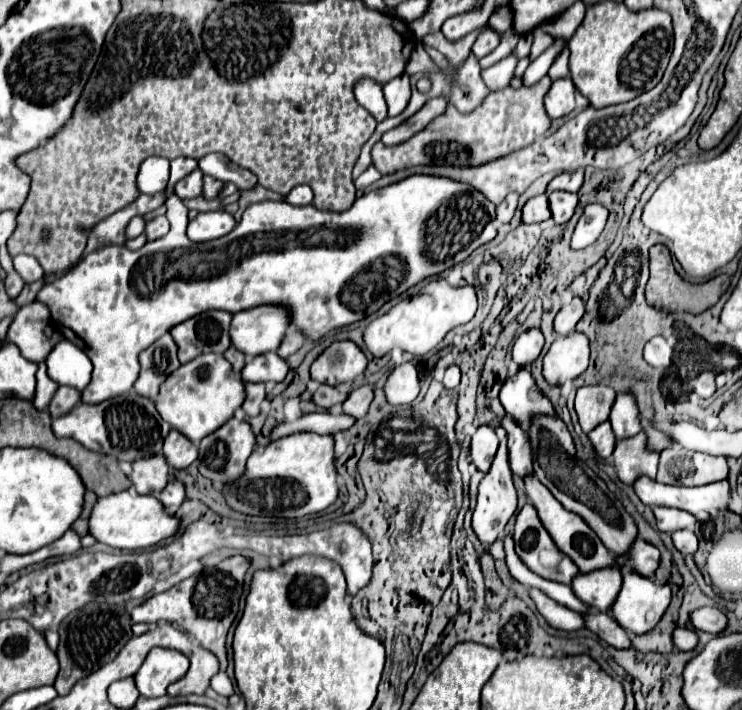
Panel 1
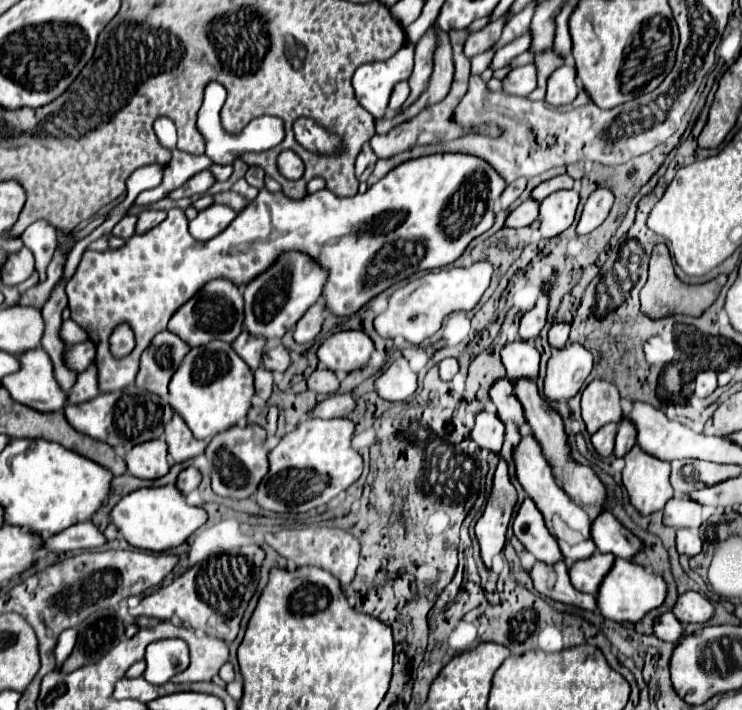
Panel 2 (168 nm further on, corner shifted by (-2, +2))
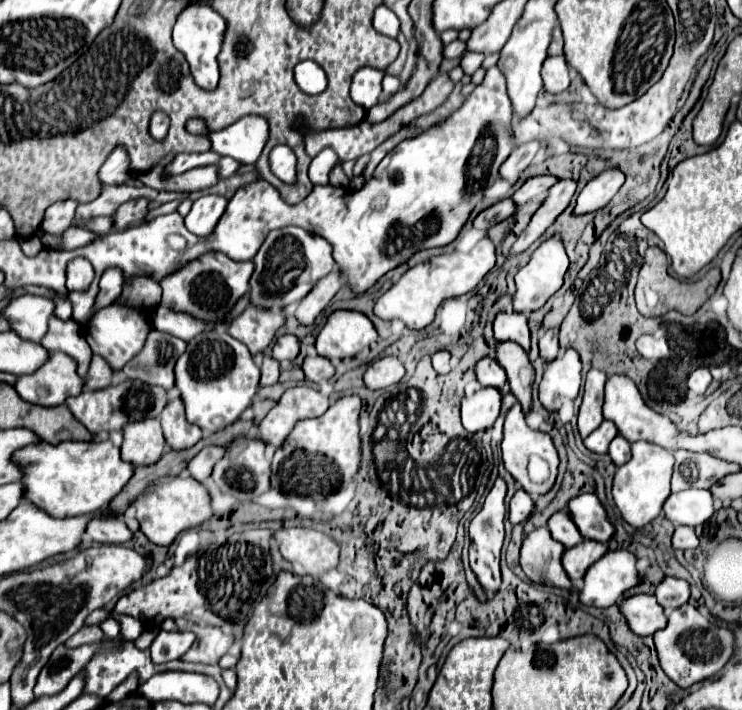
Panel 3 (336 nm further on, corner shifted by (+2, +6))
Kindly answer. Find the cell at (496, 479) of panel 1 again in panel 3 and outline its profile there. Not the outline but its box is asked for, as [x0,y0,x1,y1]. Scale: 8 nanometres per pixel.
[469,478,507,596]

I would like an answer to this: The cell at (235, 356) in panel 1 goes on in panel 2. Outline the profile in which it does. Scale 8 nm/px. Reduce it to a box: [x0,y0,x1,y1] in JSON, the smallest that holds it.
[231,332,265,370]

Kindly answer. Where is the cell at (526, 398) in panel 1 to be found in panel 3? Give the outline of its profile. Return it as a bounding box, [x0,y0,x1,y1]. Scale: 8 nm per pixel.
[493,312,529,350]

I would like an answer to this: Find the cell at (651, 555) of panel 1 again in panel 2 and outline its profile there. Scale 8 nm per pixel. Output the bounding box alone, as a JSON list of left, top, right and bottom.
[591,512,645,560]

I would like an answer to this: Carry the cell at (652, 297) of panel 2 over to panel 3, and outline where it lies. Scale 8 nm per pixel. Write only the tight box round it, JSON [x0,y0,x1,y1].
[635,246,721,316]

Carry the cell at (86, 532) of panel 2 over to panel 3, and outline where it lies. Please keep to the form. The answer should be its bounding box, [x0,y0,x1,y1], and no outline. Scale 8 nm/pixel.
[87,518,133,544]

